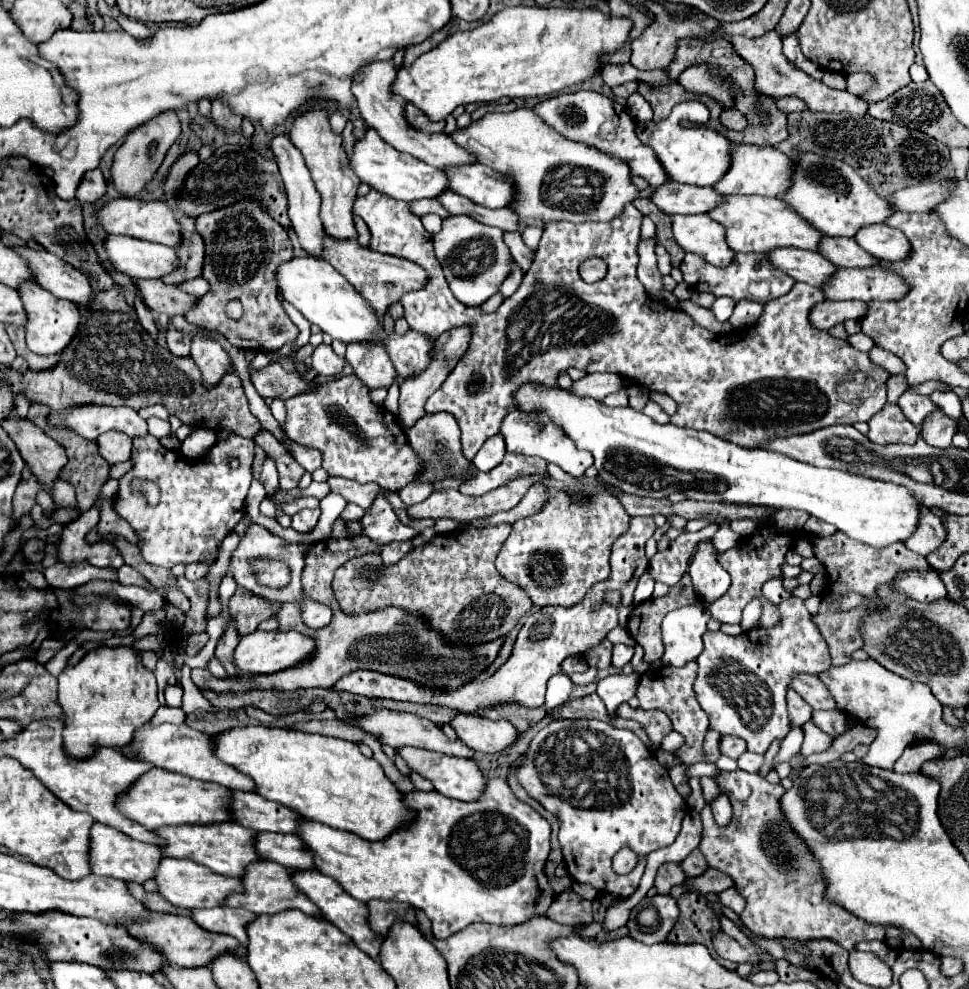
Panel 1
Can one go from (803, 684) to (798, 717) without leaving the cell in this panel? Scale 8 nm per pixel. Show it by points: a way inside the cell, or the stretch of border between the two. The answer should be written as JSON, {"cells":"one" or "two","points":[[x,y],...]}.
{"cells":"two","points":[[788,688],[794,689],[797,693],[799,693],[799,695],[801,695],[801,697],[814,710]]}

